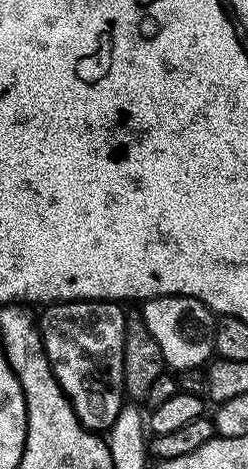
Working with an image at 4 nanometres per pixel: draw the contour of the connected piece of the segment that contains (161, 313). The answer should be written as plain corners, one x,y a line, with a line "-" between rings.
151,297
140,306
139,316
147,331
159,343
163,359
170,370
202,368
214,356
217,317
212,309
194,297

